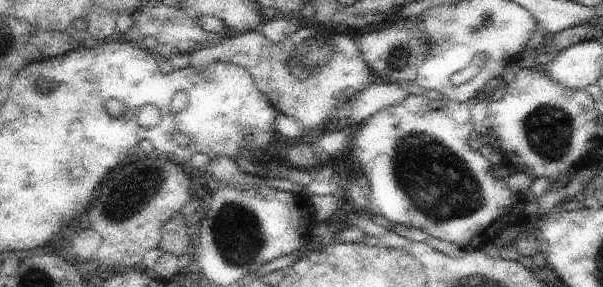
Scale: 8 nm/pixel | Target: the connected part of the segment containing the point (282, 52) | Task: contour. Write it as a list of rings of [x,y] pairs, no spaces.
[[[302,25],[292,36],[279,43],[270,42],[259,30],[240,36],[225,35],[208,48],[193,52],[189,58],[188,66],[203,74],[212,62],[228,61],[246,68],[258,90],[268,97],[279,114],[302,122],[306,131],[312,128],[325,130],[335,118],[338,108],[349,104],[353,96],[375,79],[371,68],[364,62],[358,41],[350,34],[342,34],[323,25]]]

